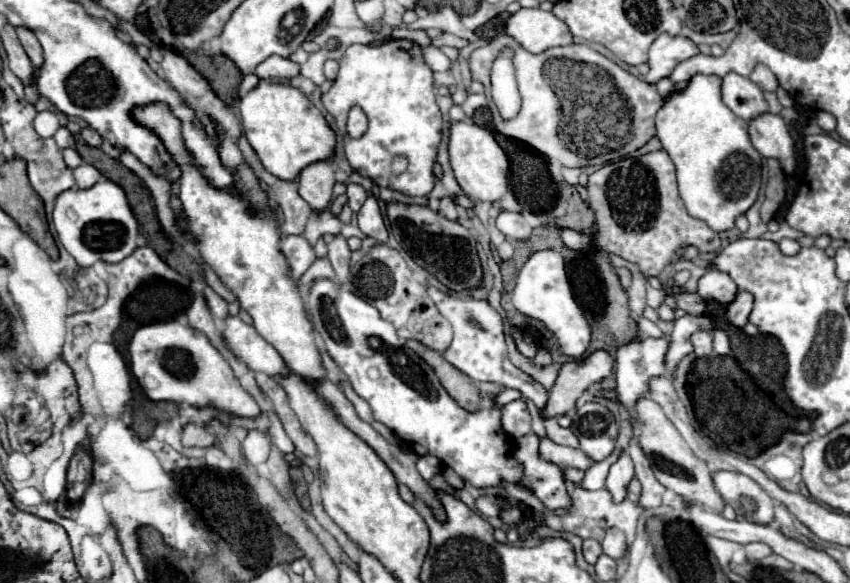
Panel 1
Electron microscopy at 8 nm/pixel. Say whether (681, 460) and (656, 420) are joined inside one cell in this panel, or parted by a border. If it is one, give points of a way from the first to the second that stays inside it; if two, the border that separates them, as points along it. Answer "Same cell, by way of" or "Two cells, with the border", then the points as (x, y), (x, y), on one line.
Same cell, by way of (670, 440)

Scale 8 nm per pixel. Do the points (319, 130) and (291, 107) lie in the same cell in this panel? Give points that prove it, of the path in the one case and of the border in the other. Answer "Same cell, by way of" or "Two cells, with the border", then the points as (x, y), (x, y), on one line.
Same cell, by way of (305, 117)

